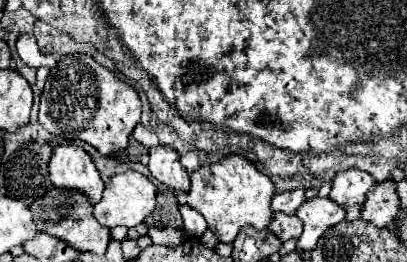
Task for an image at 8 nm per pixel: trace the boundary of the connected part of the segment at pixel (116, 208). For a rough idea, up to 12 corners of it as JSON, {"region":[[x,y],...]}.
{"region":[[140,172],[110,178],[94,218],[136,228],[156,206],[156,186]]}

